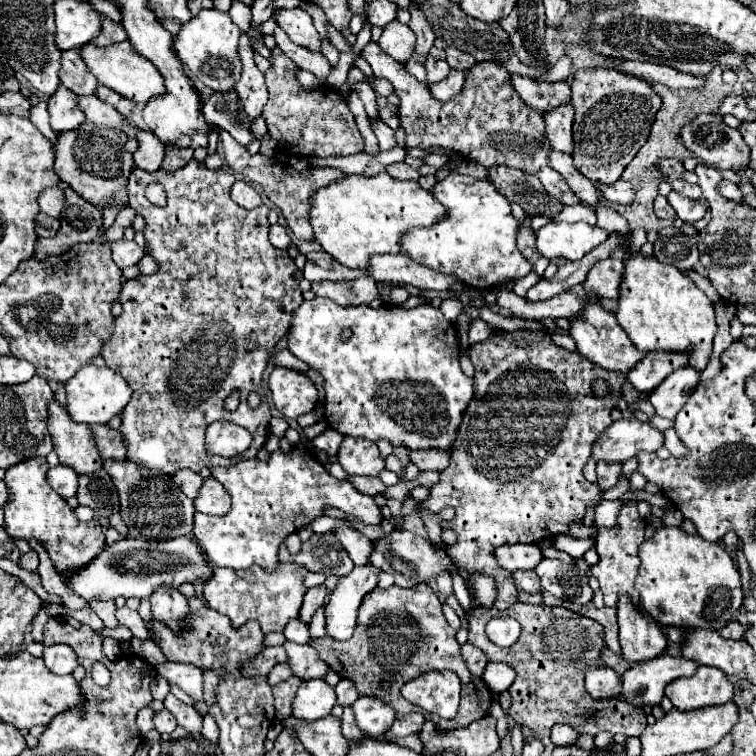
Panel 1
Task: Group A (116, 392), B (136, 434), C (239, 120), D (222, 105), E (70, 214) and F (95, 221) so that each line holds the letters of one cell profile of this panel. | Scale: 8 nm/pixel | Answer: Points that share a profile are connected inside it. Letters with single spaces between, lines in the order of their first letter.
A
B
C D
E F

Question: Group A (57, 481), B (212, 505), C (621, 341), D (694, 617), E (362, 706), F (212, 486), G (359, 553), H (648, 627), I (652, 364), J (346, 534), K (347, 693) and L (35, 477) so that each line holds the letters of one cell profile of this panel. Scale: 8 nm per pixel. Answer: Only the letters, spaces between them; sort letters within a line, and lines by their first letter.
A
B F
C
D
E
G J
H
I
K
L

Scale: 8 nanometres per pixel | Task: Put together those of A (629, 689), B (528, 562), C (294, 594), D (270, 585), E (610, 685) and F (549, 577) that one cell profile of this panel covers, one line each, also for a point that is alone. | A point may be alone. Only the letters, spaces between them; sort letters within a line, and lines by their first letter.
A
B
C D
E
F

